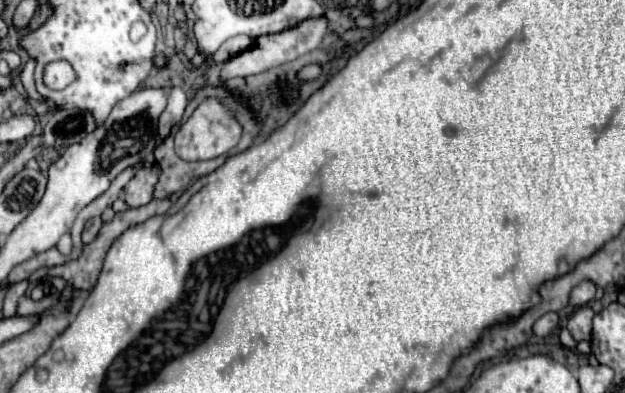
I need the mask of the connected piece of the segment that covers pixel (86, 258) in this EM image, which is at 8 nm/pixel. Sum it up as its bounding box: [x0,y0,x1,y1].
[28,199,172,293]

